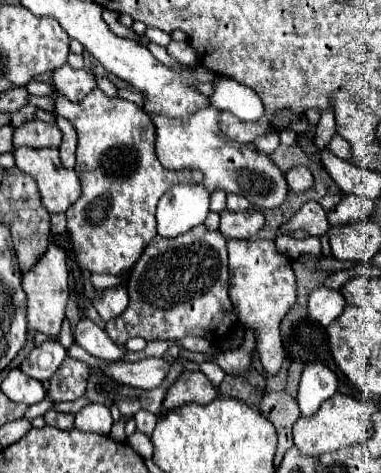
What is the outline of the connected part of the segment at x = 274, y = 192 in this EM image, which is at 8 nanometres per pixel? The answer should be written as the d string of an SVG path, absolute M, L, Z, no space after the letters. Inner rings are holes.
M202 108L196 114L180 120L168 116L152 116L156 128L156 154L162 166L170 170L180 168L200 168L206 176L204 186L212 194L214 190L224 190L226 194L242 194L258 208L276 208L286 198L286 178L268 154L260 152L254 144L240 144L218 128L220 110Z

